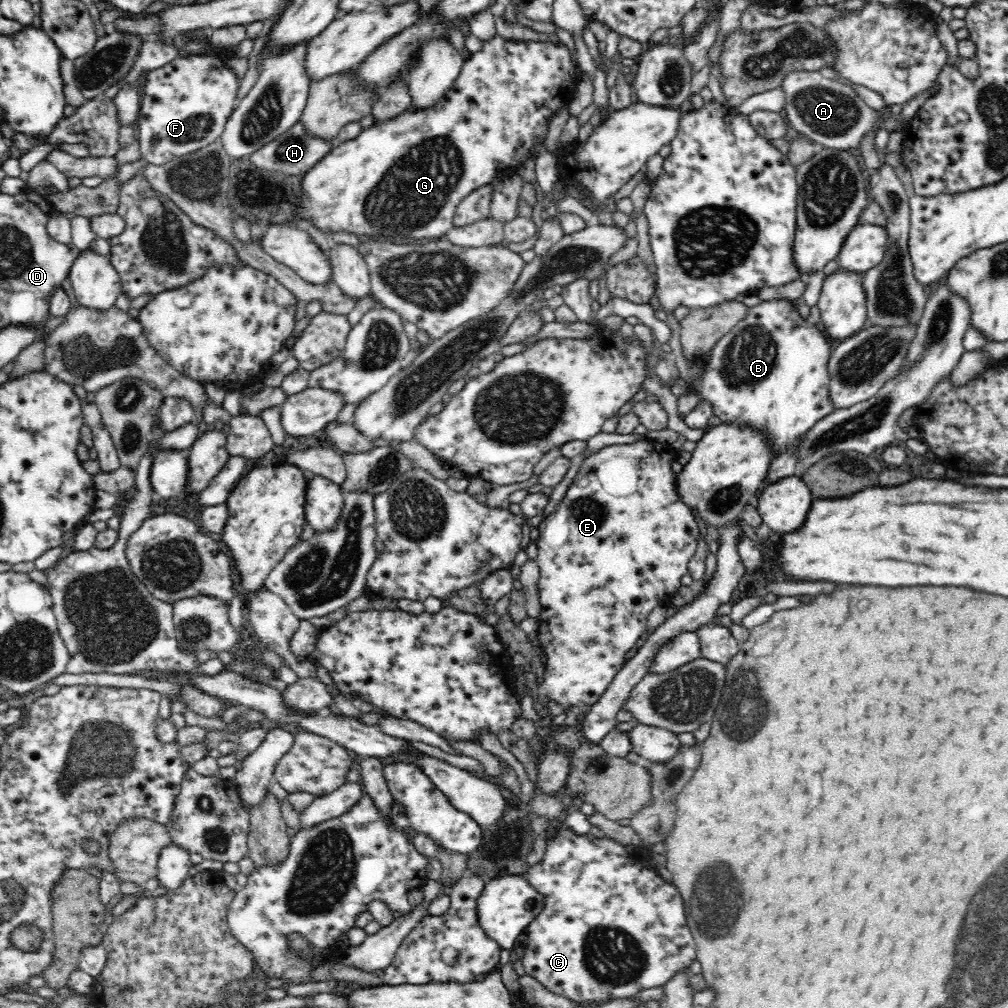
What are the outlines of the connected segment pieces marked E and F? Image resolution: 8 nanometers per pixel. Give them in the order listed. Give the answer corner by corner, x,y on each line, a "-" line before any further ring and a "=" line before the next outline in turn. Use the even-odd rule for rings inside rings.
652,440
612,445
596,451
582,461
572,484
570,484
566,495
554,513
543,519
537,527
539,538
537,541
538,555
535,561
538,569
540,569
537,589
541,613
537,618
539,630
537,633
538,648
536,649
539,650
540,656
545,657
545,662
543,664
542,683
535,688
535,697
544,705
548,706
550,702
554,702
561,704
566,709
571,709
580,708
580,706
586,706
586,704
591,706
599,702
616,673
625,665
627,657
633,654
636,642
646,631
646,621
650,612
656,606
668,601
681,585
680,578
688,573
688,563
692,560
701,537
692,510
678,497
675,482
676,472
672,470
670,465
676,455
676,451
671,446
=
220,49
219,59
198,54
176,57
148,73
141,83
141,109
137,120
139,151
146,164
171,164
172,158
200,151
224,132
240,84
235,71
226,66
231,57
228,50

